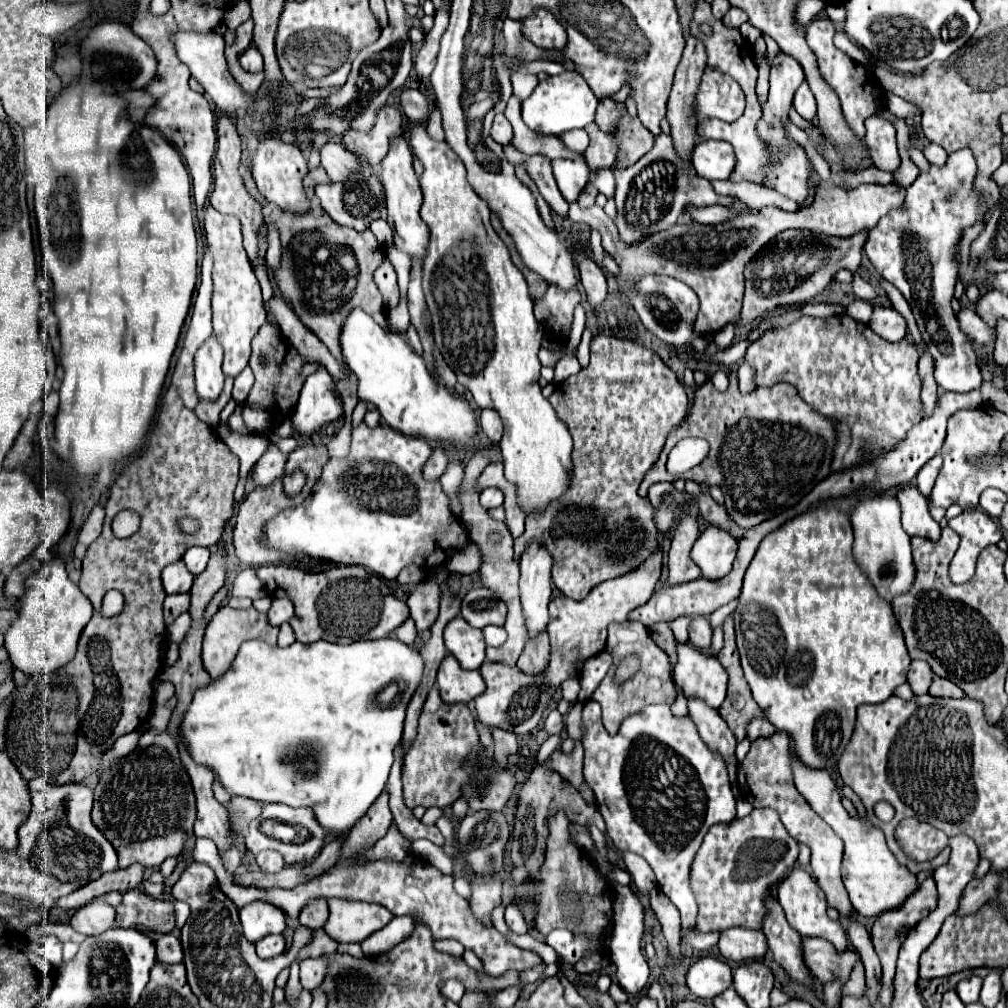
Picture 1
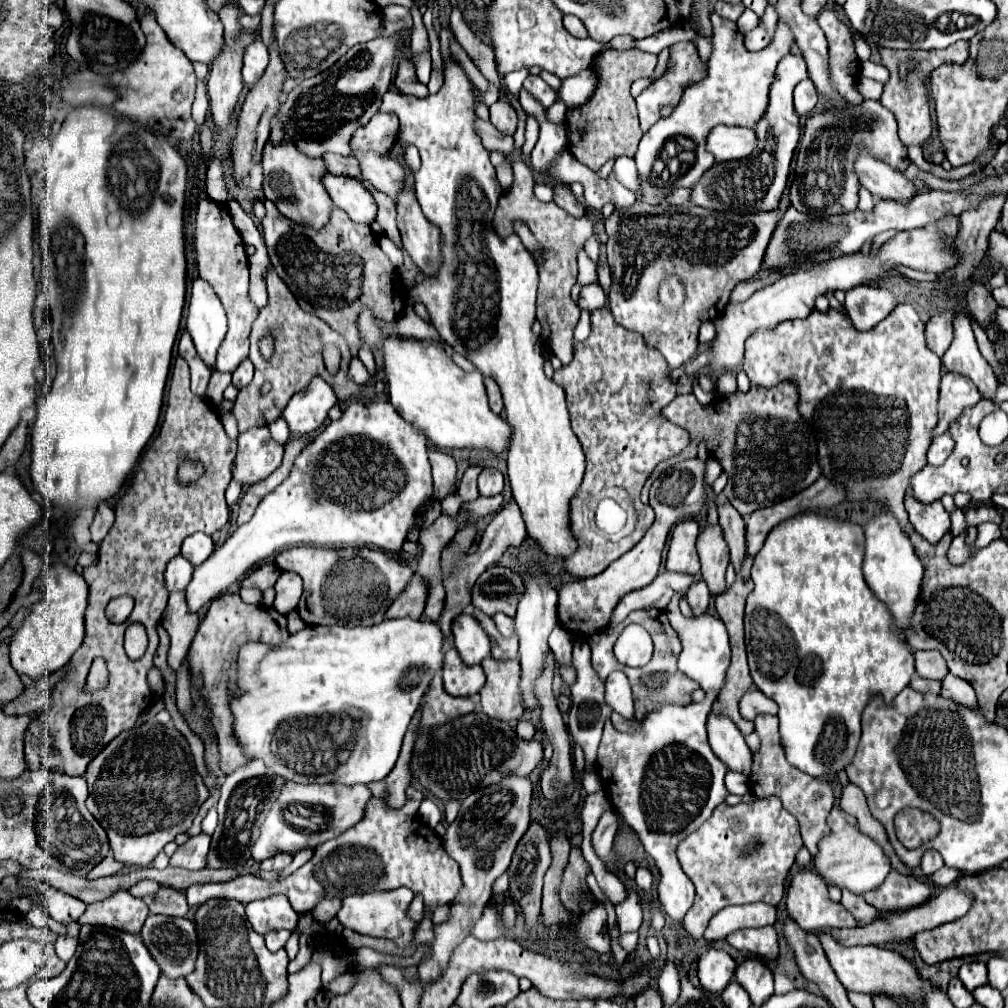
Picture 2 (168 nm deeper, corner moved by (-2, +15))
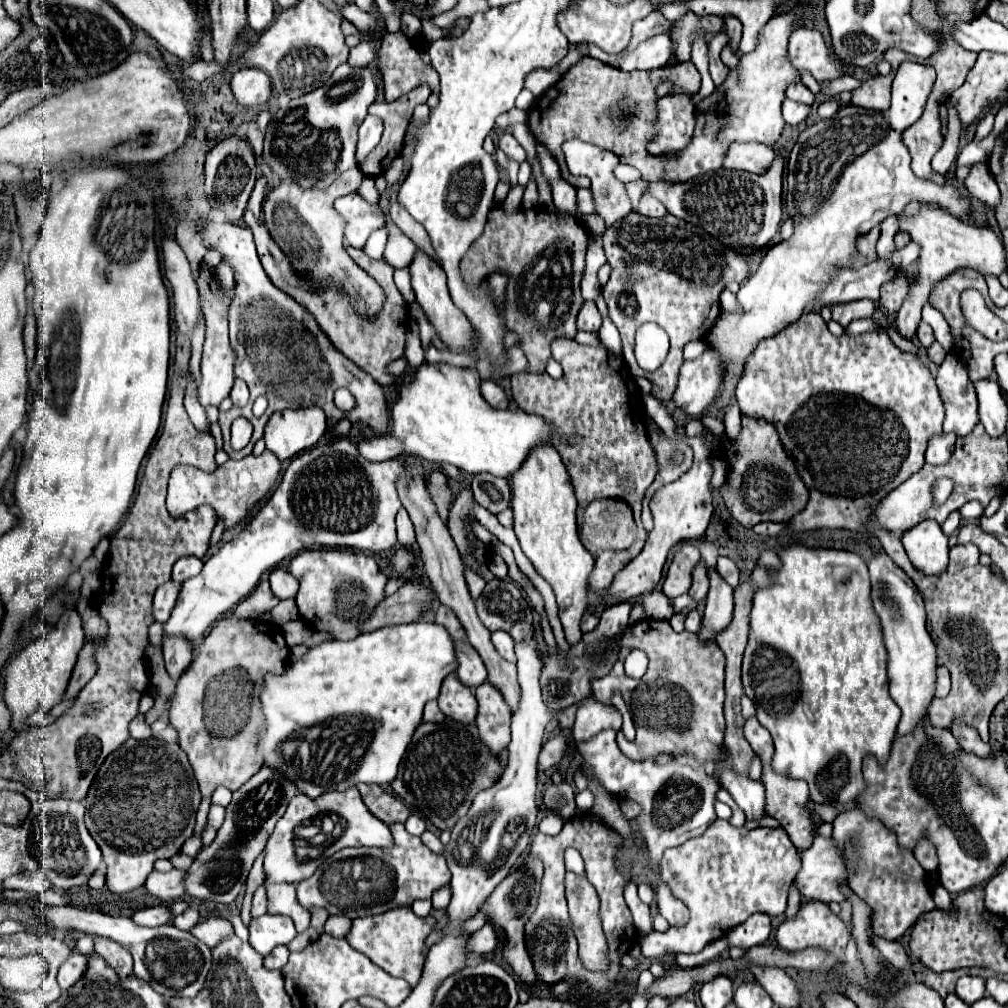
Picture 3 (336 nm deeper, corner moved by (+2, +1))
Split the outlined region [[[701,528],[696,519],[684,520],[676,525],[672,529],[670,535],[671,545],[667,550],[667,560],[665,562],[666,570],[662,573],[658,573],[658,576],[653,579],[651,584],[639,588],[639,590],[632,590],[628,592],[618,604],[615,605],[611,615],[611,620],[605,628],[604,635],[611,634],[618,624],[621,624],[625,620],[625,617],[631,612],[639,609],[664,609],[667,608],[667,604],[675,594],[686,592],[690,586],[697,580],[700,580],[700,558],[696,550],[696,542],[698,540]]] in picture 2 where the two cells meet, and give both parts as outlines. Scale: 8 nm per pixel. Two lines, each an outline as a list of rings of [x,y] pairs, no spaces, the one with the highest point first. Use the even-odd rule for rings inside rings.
[[[696,519],[684,520],[674,525],[669,537],[671,545],[667,550],[667,560],[665,562],[666,571],[688,574],[690,576],[700,575],[700,558],[696,550],[696,542],[700,531],[700,524]]]
[[[663,571],[653,579],[651,584],[628,592],[618,604],[615,605],[611,620],[605,628],[604,635],[611,634],[618,624],[625,620],[631,612],[639,609],[664,609],[675,594],[686,592],[700,575],[690,576],[688,574]]]

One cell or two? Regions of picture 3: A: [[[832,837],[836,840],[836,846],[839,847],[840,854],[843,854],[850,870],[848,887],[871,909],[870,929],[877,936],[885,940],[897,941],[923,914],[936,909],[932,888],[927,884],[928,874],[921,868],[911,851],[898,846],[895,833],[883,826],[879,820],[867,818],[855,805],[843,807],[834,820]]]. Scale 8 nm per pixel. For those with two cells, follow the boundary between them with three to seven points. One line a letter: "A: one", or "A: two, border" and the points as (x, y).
A: one

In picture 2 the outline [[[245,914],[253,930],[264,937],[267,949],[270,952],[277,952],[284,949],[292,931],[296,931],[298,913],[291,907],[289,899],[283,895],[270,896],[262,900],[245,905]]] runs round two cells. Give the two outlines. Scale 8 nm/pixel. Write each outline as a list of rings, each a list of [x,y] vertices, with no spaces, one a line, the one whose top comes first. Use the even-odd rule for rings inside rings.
[[[283,895],[270,896],[245,905],[245,914],[253,930],[265,937],[274,930],[296,931],[298,913]]]
[[[274,930],[265,935],[265,943],[267,945],[267,949],[270,952],[277,952],[278,950],[284,949],[286,942],[289,940],[292,931],[288,930]]]

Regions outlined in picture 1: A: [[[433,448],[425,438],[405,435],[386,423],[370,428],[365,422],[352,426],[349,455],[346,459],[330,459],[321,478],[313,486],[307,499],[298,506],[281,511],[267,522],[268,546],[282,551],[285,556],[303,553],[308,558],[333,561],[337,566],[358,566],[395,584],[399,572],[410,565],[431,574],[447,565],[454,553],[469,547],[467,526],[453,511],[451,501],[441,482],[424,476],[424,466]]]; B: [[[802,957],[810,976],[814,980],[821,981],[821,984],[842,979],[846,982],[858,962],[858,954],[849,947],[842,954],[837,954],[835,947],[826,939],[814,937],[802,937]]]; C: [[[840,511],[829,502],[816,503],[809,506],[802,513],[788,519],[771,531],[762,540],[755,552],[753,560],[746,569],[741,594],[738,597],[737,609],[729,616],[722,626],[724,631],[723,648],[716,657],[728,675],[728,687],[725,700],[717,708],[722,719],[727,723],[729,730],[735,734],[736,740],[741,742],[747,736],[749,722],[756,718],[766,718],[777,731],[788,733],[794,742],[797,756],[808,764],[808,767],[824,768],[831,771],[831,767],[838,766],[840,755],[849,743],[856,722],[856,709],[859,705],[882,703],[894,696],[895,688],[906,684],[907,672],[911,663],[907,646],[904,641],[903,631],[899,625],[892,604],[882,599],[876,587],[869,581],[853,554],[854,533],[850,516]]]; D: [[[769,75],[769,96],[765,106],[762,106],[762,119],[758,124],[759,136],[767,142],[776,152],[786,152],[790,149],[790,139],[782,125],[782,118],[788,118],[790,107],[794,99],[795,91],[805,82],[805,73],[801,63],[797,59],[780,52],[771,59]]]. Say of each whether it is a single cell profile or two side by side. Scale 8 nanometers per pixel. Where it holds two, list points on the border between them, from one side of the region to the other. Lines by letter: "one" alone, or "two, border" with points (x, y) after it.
A: one
B: one
C: two, border (732, 616), (735, 645), (739, 654), (744, 679), (752, 698), (763, 712), (764, 717)
D: one

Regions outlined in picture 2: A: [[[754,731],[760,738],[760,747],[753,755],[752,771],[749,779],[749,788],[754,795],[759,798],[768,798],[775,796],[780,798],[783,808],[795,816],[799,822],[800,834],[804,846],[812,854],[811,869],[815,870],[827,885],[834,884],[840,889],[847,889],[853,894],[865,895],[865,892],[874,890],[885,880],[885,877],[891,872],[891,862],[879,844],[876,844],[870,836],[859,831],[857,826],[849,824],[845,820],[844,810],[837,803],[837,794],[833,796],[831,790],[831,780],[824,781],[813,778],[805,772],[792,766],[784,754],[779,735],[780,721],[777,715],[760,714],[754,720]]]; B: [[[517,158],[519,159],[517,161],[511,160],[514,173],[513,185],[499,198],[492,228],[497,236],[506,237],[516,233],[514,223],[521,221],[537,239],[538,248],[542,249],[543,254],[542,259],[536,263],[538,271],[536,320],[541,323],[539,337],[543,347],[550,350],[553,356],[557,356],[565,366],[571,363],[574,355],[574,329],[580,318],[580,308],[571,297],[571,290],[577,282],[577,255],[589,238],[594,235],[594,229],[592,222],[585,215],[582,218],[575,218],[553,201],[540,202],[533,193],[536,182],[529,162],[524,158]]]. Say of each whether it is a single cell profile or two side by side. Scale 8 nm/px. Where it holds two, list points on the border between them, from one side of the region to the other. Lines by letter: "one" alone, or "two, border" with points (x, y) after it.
A: two, border (836, 801), (825, 818), (828, 830), (817, 843), (817, 849), (813, 855)
B: one

